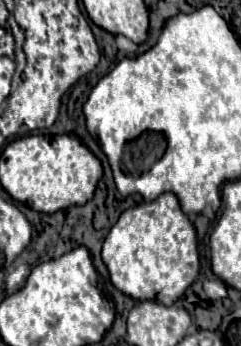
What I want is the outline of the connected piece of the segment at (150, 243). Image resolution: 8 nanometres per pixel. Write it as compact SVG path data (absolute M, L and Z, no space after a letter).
M165 192L161 200L125 210L103 242L103 262L117 290L135 300L155 300L171 306L183 296L199 274L197 234L183 214L175 194Z

